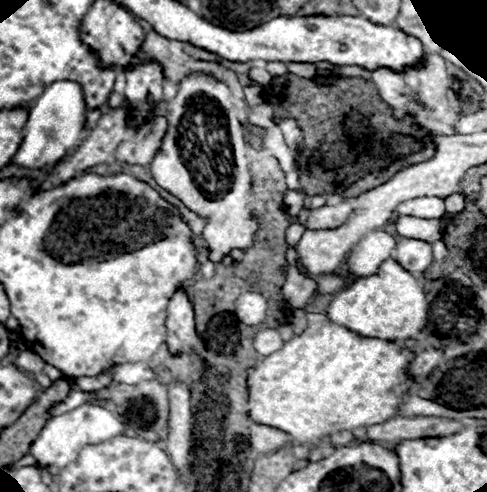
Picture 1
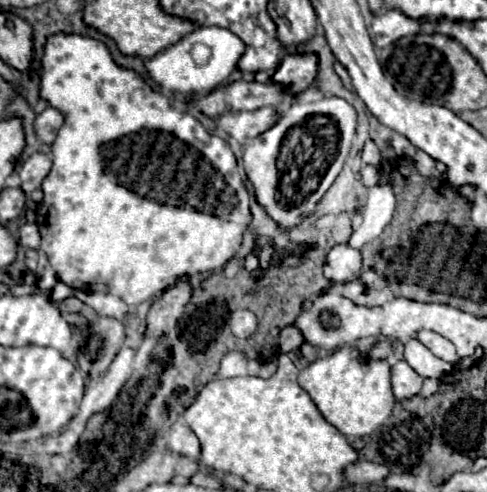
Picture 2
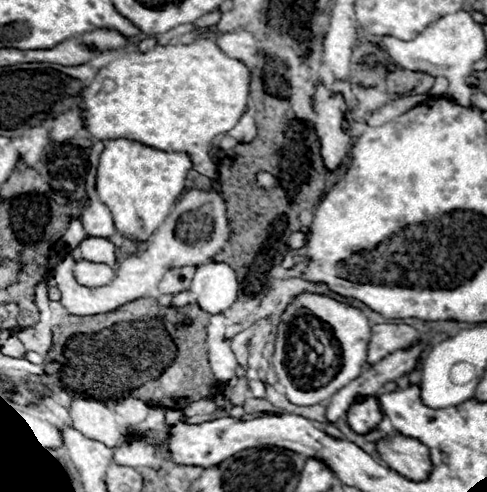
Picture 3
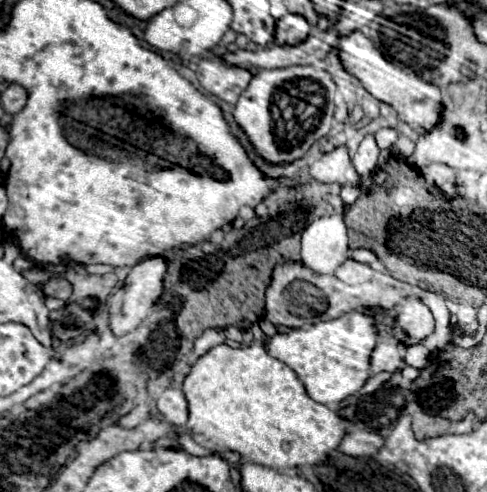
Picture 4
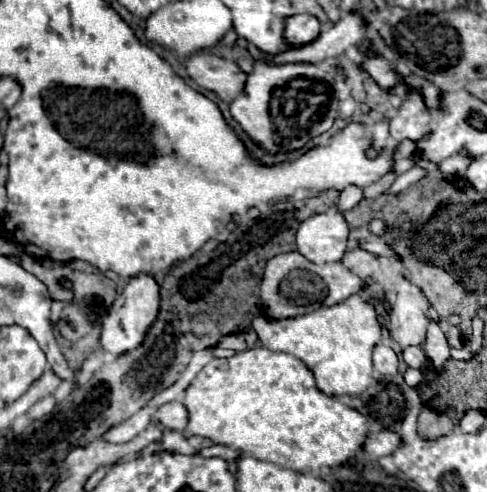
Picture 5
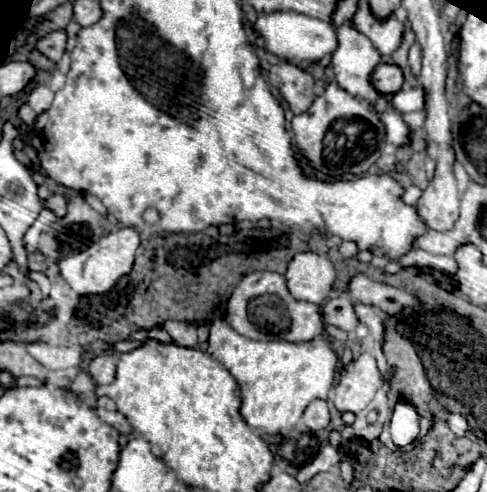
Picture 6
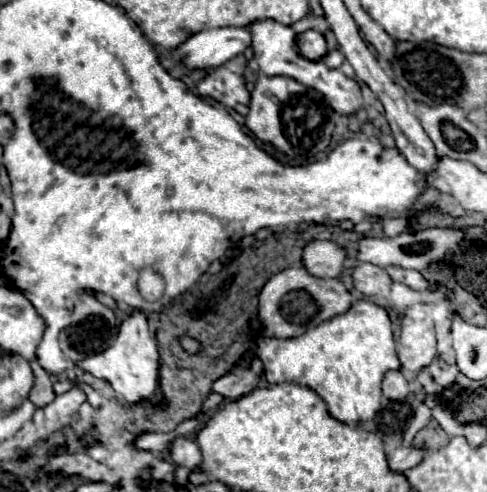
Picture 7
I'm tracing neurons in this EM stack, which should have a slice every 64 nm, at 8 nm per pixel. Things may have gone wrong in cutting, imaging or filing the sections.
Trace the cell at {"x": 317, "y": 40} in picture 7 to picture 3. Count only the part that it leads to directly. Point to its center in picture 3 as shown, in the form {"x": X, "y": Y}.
{"x": 363, "y": 415}

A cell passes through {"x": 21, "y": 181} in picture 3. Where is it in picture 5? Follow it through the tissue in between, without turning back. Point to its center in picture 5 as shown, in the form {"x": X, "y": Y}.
{"x": 432, "y": 425}

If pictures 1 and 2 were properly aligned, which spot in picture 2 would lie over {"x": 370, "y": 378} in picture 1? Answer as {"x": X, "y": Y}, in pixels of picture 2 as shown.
{"x": 295, "y": 451}

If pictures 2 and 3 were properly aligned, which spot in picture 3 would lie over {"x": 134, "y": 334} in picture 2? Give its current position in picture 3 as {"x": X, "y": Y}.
{"x": 349, "y": 103}

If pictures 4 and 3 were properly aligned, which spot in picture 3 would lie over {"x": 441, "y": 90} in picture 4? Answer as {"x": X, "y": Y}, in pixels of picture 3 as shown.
{"x": 203, "y": 466}

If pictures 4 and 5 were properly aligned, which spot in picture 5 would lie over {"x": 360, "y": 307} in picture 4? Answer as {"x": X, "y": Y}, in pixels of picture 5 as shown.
{"x": 357, "y": 298}

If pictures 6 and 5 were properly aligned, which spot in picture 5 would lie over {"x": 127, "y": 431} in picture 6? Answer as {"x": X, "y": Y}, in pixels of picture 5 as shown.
{"x": 229, "y": 453}

